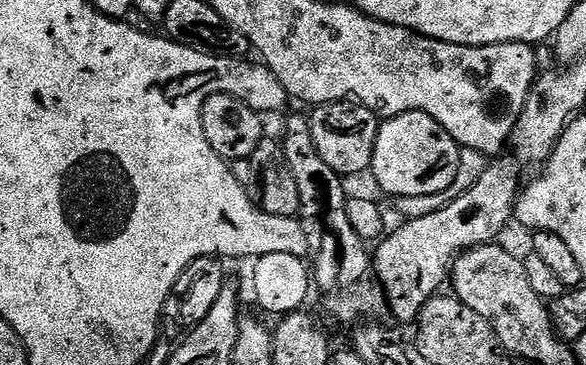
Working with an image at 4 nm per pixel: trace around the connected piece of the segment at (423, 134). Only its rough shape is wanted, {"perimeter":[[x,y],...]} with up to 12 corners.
{"perimeter":[[429,114],[380,123],[369,172],[391,196],[457,178],[459,143]]}

